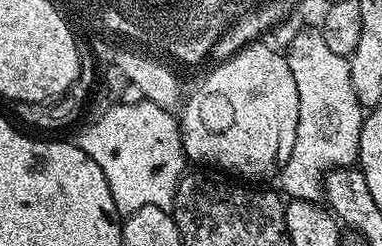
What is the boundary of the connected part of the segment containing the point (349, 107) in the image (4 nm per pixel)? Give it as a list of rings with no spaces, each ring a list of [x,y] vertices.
[[[322,28],[303,29],[285,48],[289,71],[297,82],[297,139],[293,139],[293,155],[281,167],[282,192],[297,201],[322,202],[325,178],[332,169],[354,166],[359,159],[359,140],[365,110],[353,95],[351,62],[337,55],[325,43]]]

